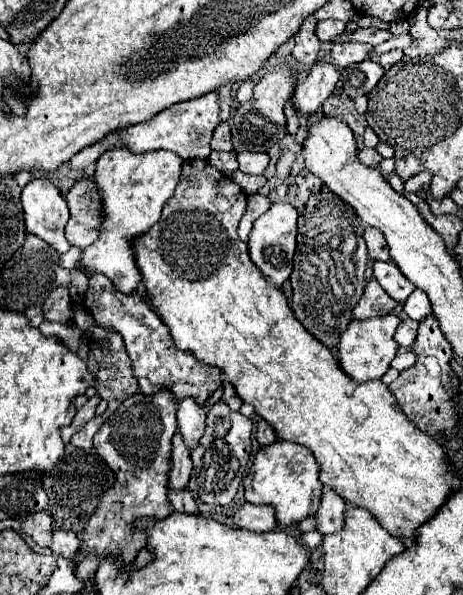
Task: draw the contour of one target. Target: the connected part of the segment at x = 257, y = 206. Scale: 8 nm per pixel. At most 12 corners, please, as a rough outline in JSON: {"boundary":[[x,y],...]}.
{"boundary":[[261,194],[247,196],[247,210],[239,228],[239,238],[247,242],[249,230],[271,202]]}

